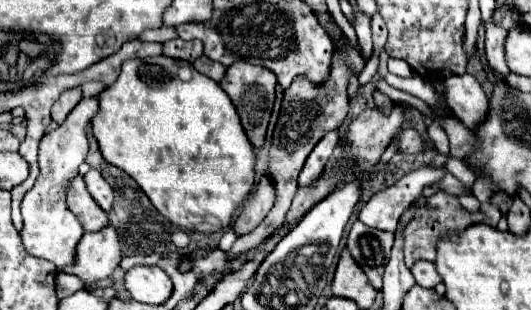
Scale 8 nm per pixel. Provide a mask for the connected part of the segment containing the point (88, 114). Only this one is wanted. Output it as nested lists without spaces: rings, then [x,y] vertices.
[[[84,98],[80,104],[70,112],[66,122],[58,126],[54,132],[44,134],[40,140],[40,176],[34,184],[34,188],[24,196],[22,200],[22,242],[28,254],[36,258],[44,258],[56,264],[56,268],[64,268],[74,260],[74,250],[78,240],[82,238],[84,230],[78,218],[68,210],[66,206],[66,186],[70,180],[78,174],[78,166],[86,160],[88,154],[88,138],[86,138],[86,126],[90,118],[98,112],[98,100],[96,98]]]

